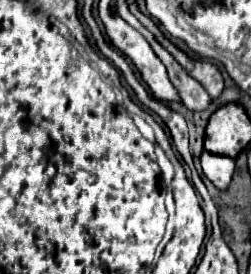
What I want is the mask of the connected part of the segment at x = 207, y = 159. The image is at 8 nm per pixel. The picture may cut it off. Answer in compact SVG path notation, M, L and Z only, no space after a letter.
M202 152L200 164L202 164L202 172L206 174L206 178L218 190L226 190L228 188L230 178L234 174L234 160L232 158L218 156L218 154L210 154L210 152Z

